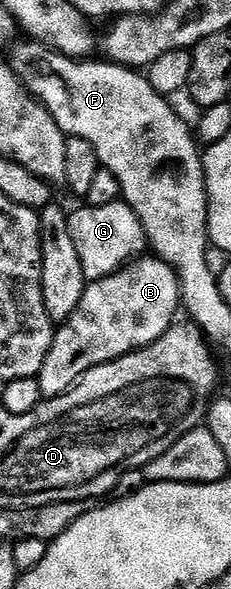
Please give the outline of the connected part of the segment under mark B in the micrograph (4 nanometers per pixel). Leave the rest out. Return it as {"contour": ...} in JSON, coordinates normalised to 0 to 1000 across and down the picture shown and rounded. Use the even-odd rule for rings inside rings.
{"contour":[[[675,433],[615,435],[476,470],[390,479],[342,521],[234,564],[229,586],[169,635],[182,669],[260,674],[377,630],[671,584],[753,550],[749,537],[784,523],[784,475],[762,458]]]}

